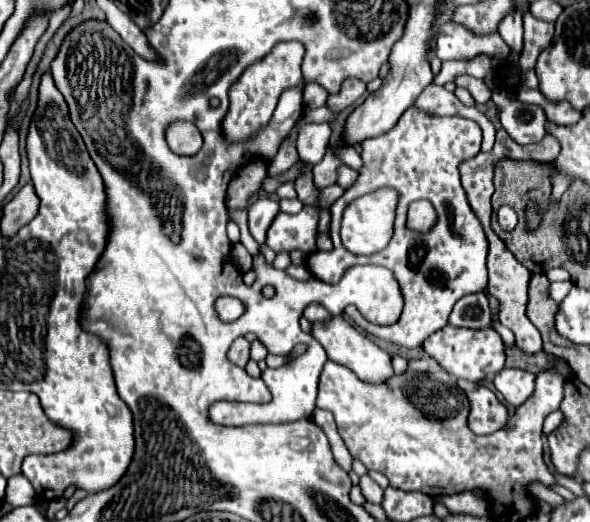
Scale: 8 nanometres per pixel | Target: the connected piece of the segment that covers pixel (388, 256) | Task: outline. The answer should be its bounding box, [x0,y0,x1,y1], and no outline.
[306,108,488,348]

